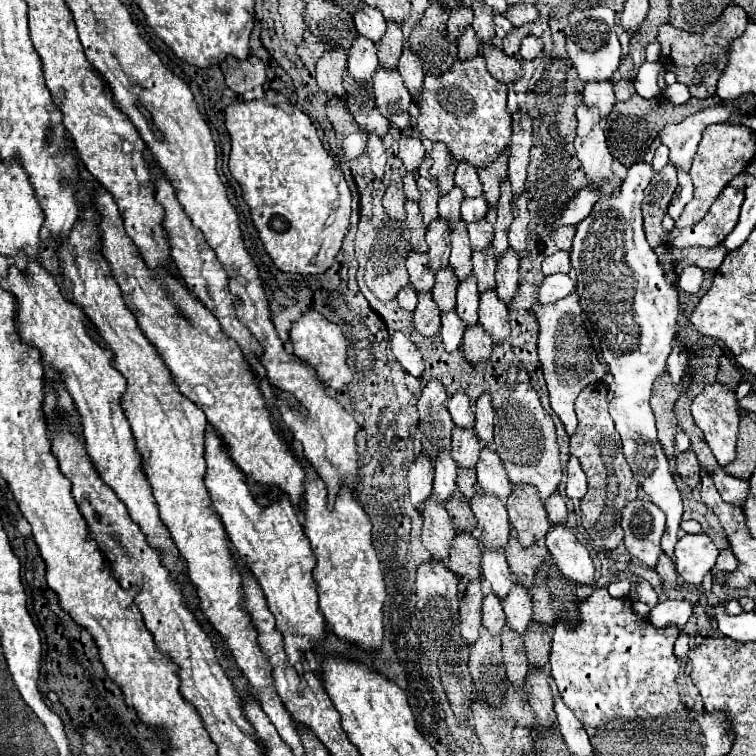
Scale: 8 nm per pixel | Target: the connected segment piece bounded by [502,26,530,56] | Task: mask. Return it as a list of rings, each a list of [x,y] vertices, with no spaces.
[[[518,26],[518,28],[512,28],[504,38],[502,38],[502,48],[508,56],[516,56],[518,54],[518,48],[520,48],[520,42],[524,36],[528,36],[528,26]]]

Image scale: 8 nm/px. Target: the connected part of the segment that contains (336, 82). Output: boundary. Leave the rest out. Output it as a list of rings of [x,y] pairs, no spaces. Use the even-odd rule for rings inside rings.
[[[334,48],[330,52],[324,52],[318,58],[316,80],[318,80],[318,86],[328,96],[342,96],[344,94],[344,84],[342,84],[344,72],[346,72],[346,52],[344,50]]]

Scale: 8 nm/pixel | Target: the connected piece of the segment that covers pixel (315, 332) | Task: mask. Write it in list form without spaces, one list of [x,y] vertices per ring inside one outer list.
[[[310,310],[308,314],[304,314],[290,330],[290,342],[294,346],[294,354],[306,362],[310,362],[316,370],[318,370],[318,378],[330,386],[330,388],[346,388],[352,380],[354,380],[354,372],[350,370],[348,362],[346,362],[346,340],[344,342],[336,342],[336,326],[326,326],[326,318],[316,312]]]

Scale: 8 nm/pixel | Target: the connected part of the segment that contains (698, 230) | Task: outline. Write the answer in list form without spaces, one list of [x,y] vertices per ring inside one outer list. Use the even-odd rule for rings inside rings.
[[[742,174],[734,176],[720,196],[712,202],[708,214],[690,228],[674,228],[670,232],[670,242],[684,246],[718,246],[732,232],[738,222],[740,206],[744,202],[746,182]]]

